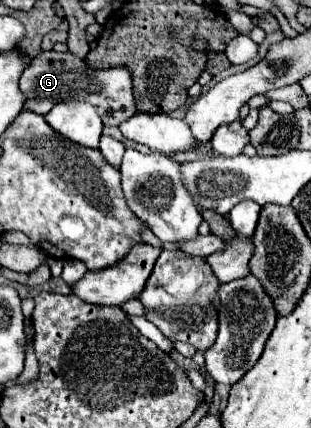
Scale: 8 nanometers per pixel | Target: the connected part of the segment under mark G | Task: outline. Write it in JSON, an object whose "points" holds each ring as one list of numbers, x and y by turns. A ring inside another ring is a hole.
{"points":[[42,51,38,53,30,65,24,69,20,77,20,91,26,95,24,107,38,113,46,115,50,109,60,103,60,101,88,101,96,107,98,115,102,117,104,127,118,127,126,119,130,119,136,113,134,97,132,97,132,77,126,69,104,69,96,71,86,65,84,59,78,59,70,51,66,53,56,53,56,51]]}

